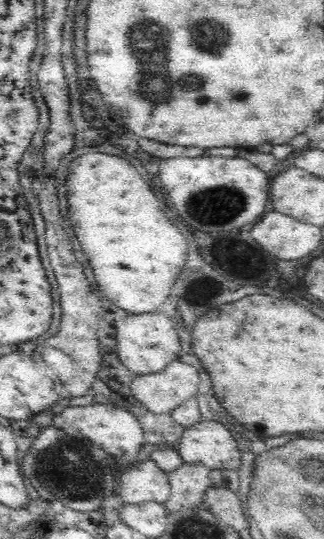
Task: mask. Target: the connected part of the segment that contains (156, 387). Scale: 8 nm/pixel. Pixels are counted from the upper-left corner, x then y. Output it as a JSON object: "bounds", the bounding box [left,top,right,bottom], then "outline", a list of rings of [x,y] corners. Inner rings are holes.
{"bounds":[132,360,199,414],"outline":[[[176,360],[162,371],[136,377],[132,381],[132,395],[155,414],[165,414],[194,398],[199,385],[198,370]]]}

